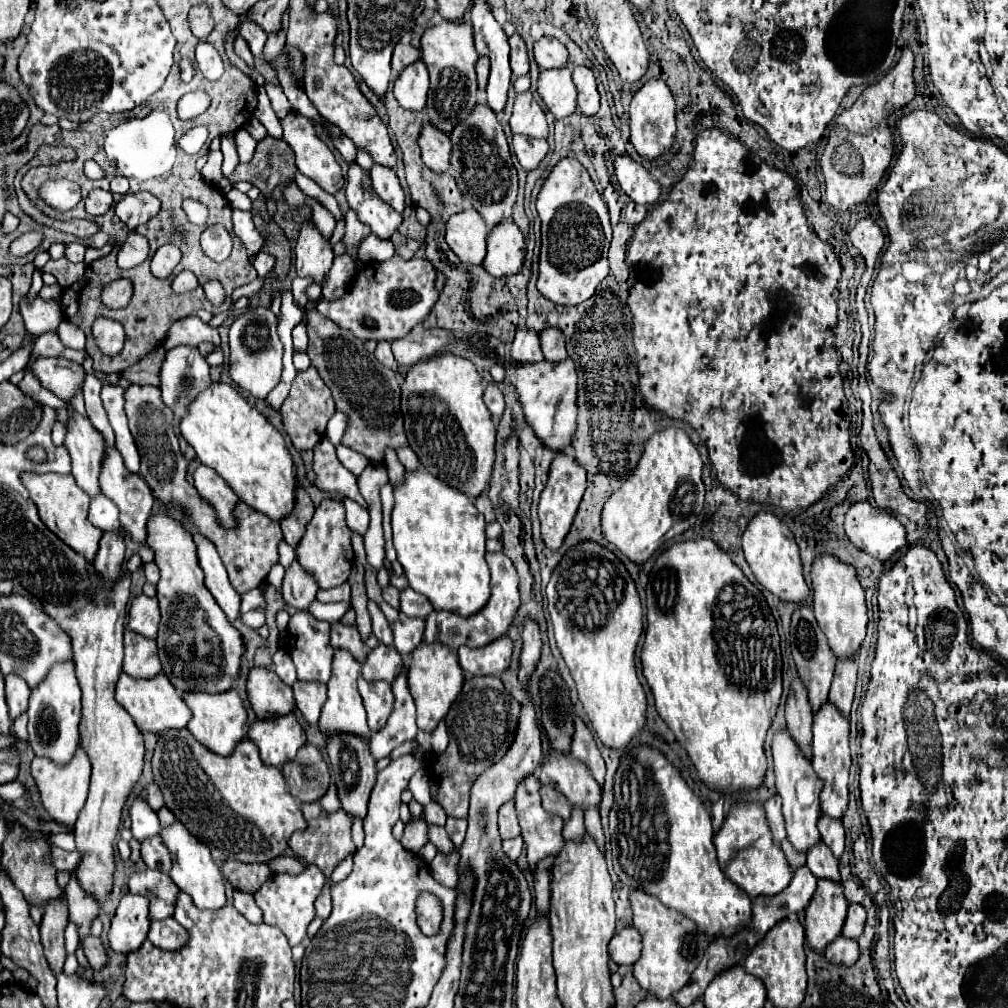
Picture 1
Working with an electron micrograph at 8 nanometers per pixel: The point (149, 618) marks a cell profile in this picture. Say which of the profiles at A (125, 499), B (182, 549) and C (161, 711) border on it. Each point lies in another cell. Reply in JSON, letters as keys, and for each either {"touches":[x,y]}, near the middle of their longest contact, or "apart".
{"A":"apart","B":{"touches":[159,617]},"C":"apart"}

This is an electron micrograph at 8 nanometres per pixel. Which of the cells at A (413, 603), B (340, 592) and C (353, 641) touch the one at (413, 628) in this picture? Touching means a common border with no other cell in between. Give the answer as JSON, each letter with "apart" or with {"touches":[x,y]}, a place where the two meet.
{"A":{"touches":[409,616]},"B":"apart","C":"apart"}

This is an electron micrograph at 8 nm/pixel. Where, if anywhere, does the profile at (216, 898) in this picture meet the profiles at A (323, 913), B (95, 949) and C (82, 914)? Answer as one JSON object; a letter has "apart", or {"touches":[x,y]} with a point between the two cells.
{"A":"apart","B":"apart","C":"apart"}

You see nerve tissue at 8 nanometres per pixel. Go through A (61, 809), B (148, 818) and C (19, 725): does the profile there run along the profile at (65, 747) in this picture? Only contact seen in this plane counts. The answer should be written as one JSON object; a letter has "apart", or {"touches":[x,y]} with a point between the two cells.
{"A":{"touches":[57,762]},"B":"apart","C":{"touches":[26,726]}}

